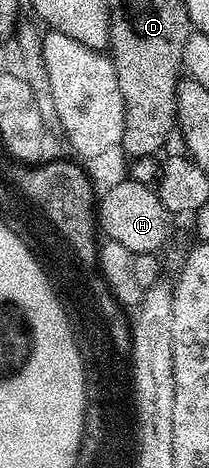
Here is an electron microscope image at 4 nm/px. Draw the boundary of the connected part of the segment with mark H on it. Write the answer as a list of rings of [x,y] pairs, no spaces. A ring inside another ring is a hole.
[[[124,178],[115,184],[98,201],[97,224],[102,235],[113,242],[121,242],[136,256],[158,253],[159,247],[167,240],[167,220],[169,213],[161,206],[158,191],[150,184],[142,184],[130,178]]]

